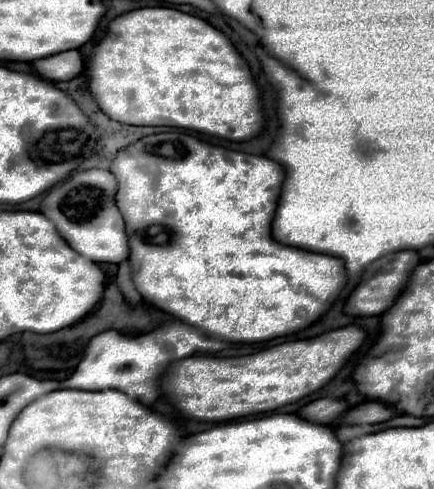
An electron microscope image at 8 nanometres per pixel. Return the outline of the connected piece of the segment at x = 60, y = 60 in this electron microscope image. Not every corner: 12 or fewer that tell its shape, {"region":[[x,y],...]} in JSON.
{"region":[[79,51],[31,63],[47,81],[69,81],[83,71]]}

